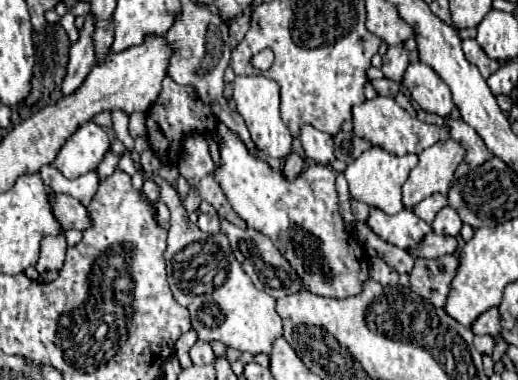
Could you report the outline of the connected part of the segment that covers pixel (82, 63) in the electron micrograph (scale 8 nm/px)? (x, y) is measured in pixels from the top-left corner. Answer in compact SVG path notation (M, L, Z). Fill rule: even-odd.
M87 16L77 44L71 46L67 76L63 78L63 84L61 84L61 94L63 96L69 96L71 92L77 92L79 84L83 84L87 74L95 66L95 52L93 52L93 44L91 44L93 24L95 24L93 16Z

